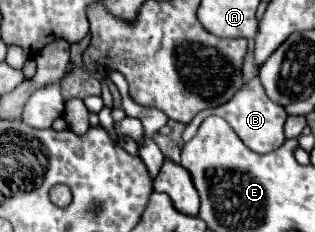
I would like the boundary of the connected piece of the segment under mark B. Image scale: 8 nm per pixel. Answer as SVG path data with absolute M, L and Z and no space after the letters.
M251 78L249 82L245 82L245 84L241 86L241 90L239 90L227 104L223 104L223 106L219 106L219 108L209 108L209 110L199 112L199 116L195 116L195 120L191 120L191 122L187 124L187 128L185 128L185 132L183 132L183 140L189 142L189 140L197 134L201 122L203 122L207 116L211 116L211 114L221 116L223 120L227 120L227 124L235 130L235 134L241 138L241 142L243 142L249 150L253 150L253 152L257 152L257 154L269 154L269 152L277 150L277 148L285 142L283 124L285 124L285 120L287 120L287 112L285 112L283 106L273 104L271 100L267 100L267 94L263 92L263 86L261 86L259 78Z

